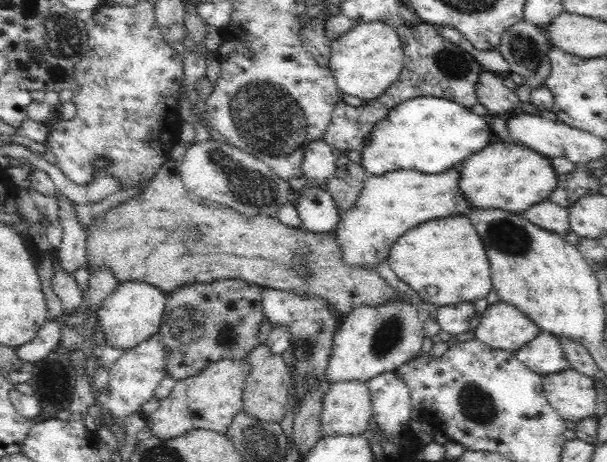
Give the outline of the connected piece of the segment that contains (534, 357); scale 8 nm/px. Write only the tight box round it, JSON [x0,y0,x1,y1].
[516,332,571,375]

